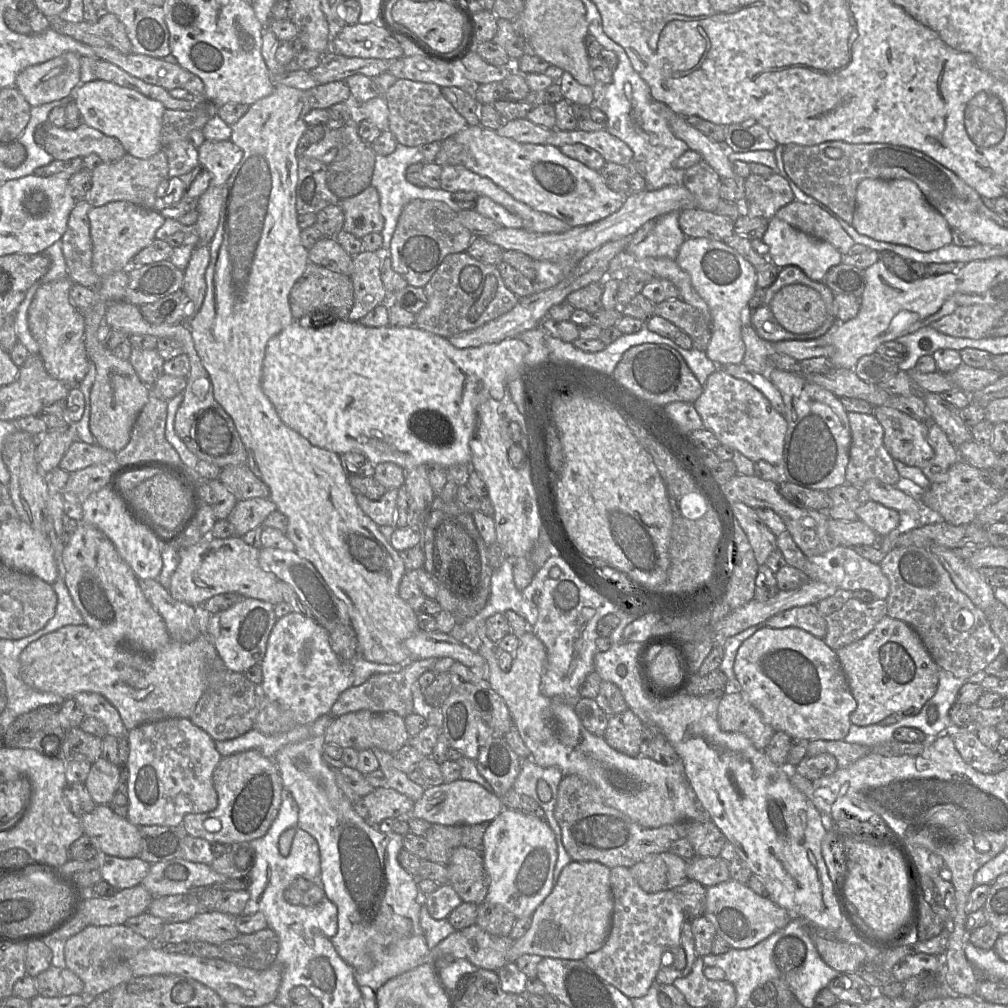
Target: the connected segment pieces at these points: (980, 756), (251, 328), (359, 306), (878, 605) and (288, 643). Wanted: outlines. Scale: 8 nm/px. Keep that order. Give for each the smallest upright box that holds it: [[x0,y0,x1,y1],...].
[[937,723,1001,774],[185,28,420,664],[348,251,389,322],[823,599,885,651],[259,611,353,725]]

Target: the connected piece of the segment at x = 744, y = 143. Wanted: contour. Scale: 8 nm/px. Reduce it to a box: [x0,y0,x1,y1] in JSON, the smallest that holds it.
[724,120,778,152]

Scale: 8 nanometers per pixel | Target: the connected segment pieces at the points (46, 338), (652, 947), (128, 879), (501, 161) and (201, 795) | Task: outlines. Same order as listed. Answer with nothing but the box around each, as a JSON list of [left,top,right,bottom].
[[28,277,90,387],[583,867,686,999],[101,855,150,891],[453,125,625,228],[127,718,221,827]]

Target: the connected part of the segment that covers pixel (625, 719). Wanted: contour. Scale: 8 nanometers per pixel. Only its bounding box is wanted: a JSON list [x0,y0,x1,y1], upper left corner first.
[603,708,644,757]

